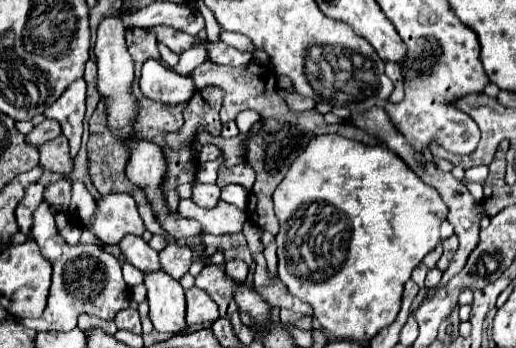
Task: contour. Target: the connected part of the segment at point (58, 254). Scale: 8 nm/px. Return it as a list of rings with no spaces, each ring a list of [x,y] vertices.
[[[42,201],[34,211],[30,237],[38,243],[42,255],[52,263],[54,277],[44,315],[40,319],[20,319],[18,323],[24,323],[36,331],[72,331],[80,313],[100,319],[114,319],[118,311],[128,307],[130,289],[122,279],[120,261],[98,245],[66,245],[62,235],[56,231],[56,223],[46,201]]]

